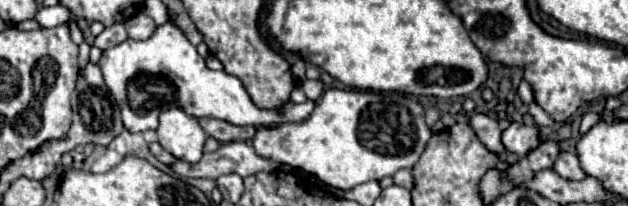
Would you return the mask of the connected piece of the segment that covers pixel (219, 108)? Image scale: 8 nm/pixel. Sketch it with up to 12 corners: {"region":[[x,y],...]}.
{"region":[[172,23],[98,61],[130,133],[166,109],[232,125],[302,123],[314,101],[252,103]]}

